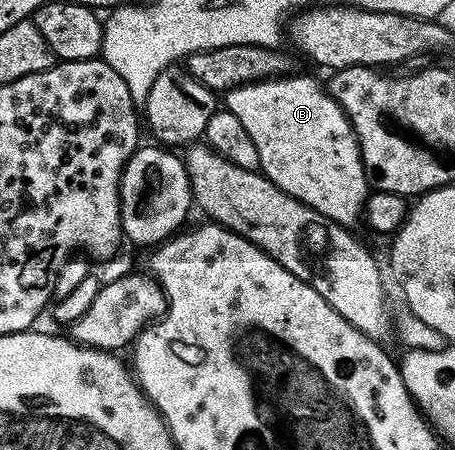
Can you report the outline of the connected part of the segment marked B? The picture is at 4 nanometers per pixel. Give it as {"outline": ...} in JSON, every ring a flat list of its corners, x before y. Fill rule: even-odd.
{"outline":[[298,72,288,78,268,78,262,82,248,82,224,91,224,109,235,114,243,124,259,154,260,173,270,178,287,196,307,204,315,212,337,222,346,228,360,223,365,209,365,199,371,193,369,177,365,174,365,165,361,159,361,149,349,117,343,112,324,85,321,86,304,72]]}

